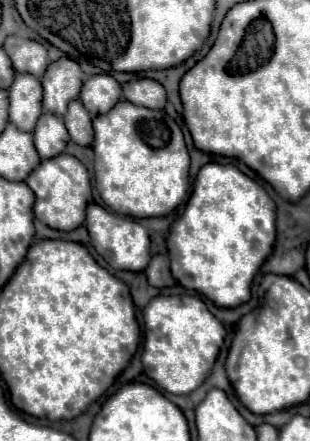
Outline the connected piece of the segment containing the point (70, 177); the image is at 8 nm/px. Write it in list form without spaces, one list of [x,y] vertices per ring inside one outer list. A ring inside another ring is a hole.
[[[64,152],[56,158],[42,160],[40,166],[28,176],[26,184],[36,194],[34,214],[42,224],[56,230],[74,230],[84,224],[86,206],[90,202],[90,176],[86,166],[78,158]]]

